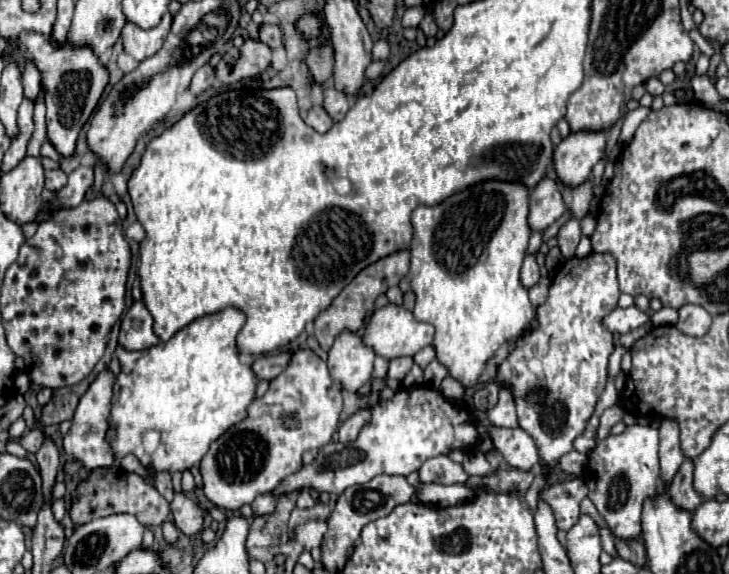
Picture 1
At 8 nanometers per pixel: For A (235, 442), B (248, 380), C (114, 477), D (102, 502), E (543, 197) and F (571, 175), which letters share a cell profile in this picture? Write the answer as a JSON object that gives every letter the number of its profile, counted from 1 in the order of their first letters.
{"A":1,"B":2,"C":3,"D":3,"E":4,"F":5}

